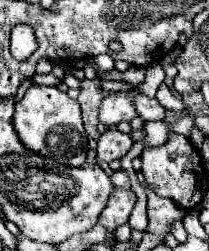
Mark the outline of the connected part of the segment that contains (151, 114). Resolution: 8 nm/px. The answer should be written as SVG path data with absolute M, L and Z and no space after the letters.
M136 93L134 107L144 121L162 121L164 119L164 107L156 99L150 99L142 93Z

